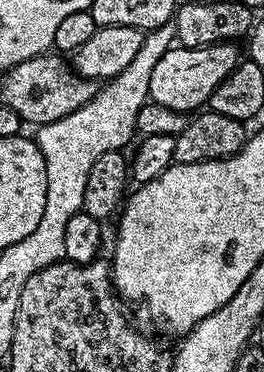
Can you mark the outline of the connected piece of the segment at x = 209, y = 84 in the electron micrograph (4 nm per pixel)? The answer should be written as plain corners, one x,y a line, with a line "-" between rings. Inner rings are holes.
219,42
202,48
177,45
168,50
166,56
154,64
148,89
149,99
166,108
185,112
199,111
210,100
214,88
218,88
218,84
222,84
222,80
226,80
226,76
230,76
230,72
234,72
234,68
242,61
238,47
236,42

